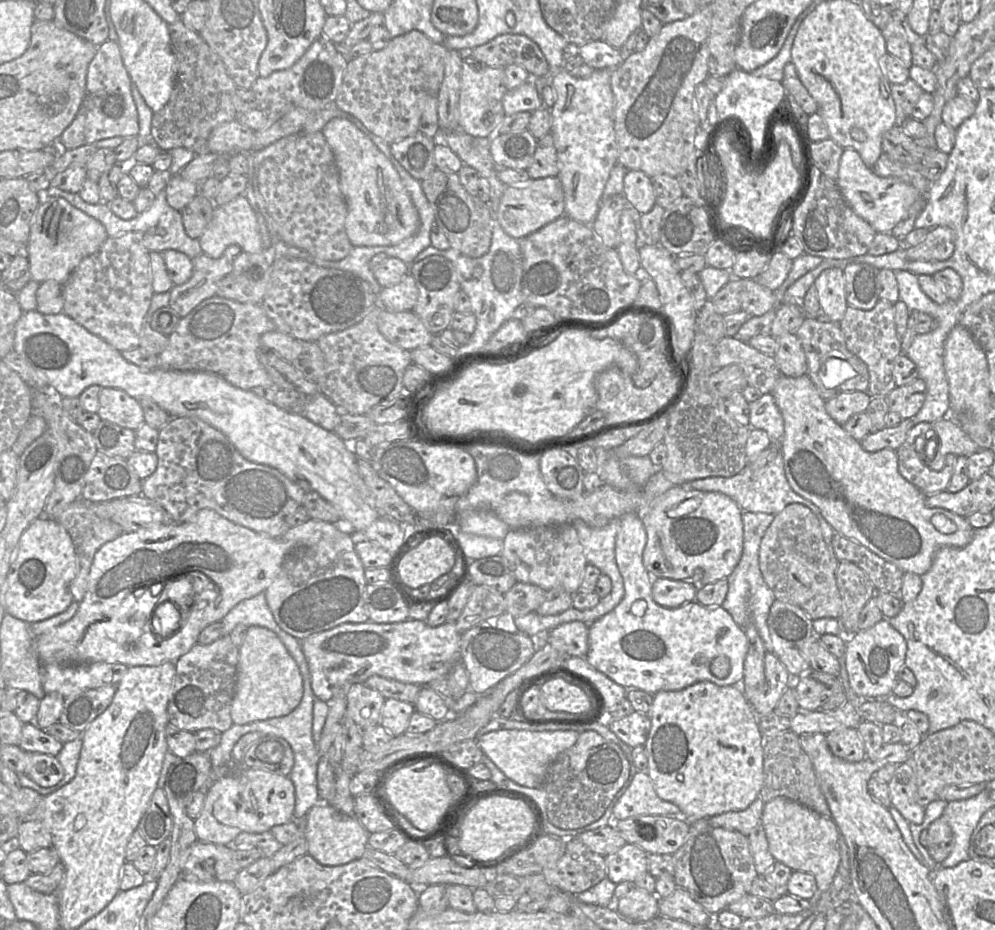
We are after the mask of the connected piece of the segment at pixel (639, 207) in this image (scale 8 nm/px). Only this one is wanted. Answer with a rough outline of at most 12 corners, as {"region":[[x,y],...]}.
{"region":[[627,171],[623,195],[641,214],[656,205],[652,178]]}

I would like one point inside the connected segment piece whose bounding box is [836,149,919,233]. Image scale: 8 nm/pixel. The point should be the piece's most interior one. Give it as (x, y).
(883, 202)

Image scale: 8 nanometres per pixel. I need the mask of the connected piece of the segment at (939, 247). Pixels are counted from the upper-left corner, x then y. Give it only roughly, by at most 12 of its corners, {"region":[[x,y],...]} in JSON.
{"region":[[947,226],[928,230],[924,240],[905,246],[910,261],[943,261],[954,252]]}

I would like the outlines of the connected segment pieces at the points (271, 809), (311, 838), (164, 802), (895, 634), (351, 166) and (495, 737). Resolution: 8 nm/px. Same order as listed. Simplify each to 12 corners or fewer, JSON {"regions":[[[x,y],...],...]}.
{"regions":[[[237,764],[206,788],[198,841],[294,819],[289,776]],[[319,802],[303,819],[307,854],[326,866],[361,859],[370,833]],[[165,792],[153,793],[137,830],[156,847],[173,819]],[[887,619],[847,637],[851,693],[888,696],[907,643]],[[353,122],[321,130],[356,246],[392,246],[419,214],[394,166]],[[502,729],[476,741],[509,779],[540,787],[577,731]]]}

